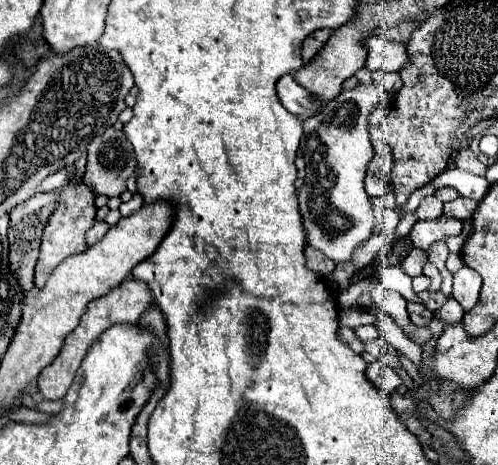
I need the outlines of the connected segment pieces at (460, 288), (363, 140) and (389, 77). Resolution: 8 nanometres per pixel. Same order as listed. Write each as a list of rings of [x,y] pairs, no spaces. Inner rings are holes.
[[[463,266],[453,274],[453,298],[463,306],[465,312],[469,312],[477,304],[479,290],[481,290],[481,276],[469,266]]]
[[[375,82],[357,84],[353,90],[343,90],[335,100],[327,102],[317,116],[309,116],[303,122],[301,152],[307,176],[297,194],[303,230],[307,234],[307,244],[321,250],[337,266],[353,262],[353,252],[373,236],[375,228],[393,233],[401,218],[396,209],[384,205],[384,198],[379,198],[381,206],[374,206],[363,190],[365,168],[373,158],[369,116],[381,104],[383,96],[385,90]]]
[[[375,72],[373,78],[375,78],[389,94],[397,94],[399,88],[401,88],[401,78],[399,78],[397,72],[395,72],[395,74],[389,74],[389,72]]]

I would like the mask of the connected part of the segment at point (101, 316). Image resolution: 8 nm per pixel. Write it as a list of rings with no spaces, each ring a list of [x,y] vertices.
[[[133,278],[121,282],[121,284],[119,284],[117,288],[113,288],[107,296],[95,298],[93,302],[89,302],[85,314],[81,316],[79,326],[65,338],[63,348],[61,348],[61,352],[57,354],[57,358],[55,358],[47,368],[43,368],[41,374],[39,374],[39,378],[37,378],[37,386],[39,386],[39,392],[43,394],[43,398],[45,398],[45,400],[61,400],[61,398],[67,394],[67,390],[69,390],[69,386],[71,386],[71,382],[73,382],[73,378],[75,378],[75,372],[77,372],[77,368],[81,366],[81,360],[83,360],[83,356],[87,354],[89,346],[91,346],[93,342],[97,342],[97,338],[99,338],[105,330],[109,330],[113,324],[121,324],[121,322],[125,322],[125,324],[137,324],[137,320],[139,320],[151,306],[153,306],[153,298],[151,298],[149,288],[147,288],[143,282],[137,282],[137,280],[133,280]]]

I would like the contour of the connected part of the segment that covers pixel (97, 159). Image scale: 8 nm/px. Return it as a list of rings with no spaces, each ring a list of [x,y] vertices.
[[[109,128],[109,130],[105,130],[105,134],[93,138],[93,142],[87,148],[87,168],[85,168],[83,184],[89,186],[95,196],[113,198],[113,196],[123,194],[127,190],[125,182],[133,172],[135,172],[135,154],[133,154],[133,146],[125,138],[125,134]]]

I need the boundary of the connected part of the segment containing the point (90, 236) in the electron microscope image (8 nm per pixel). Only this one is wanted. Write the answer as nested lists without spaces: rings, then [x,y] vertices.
[[[95,220],[95,224],[93,224],[91,230],[87,232],[87,246],[97,244],[97,242],[107,234],[107,230],[109,230],[109,226],[107,226],[105,222],[97,222],[97,220]]]

